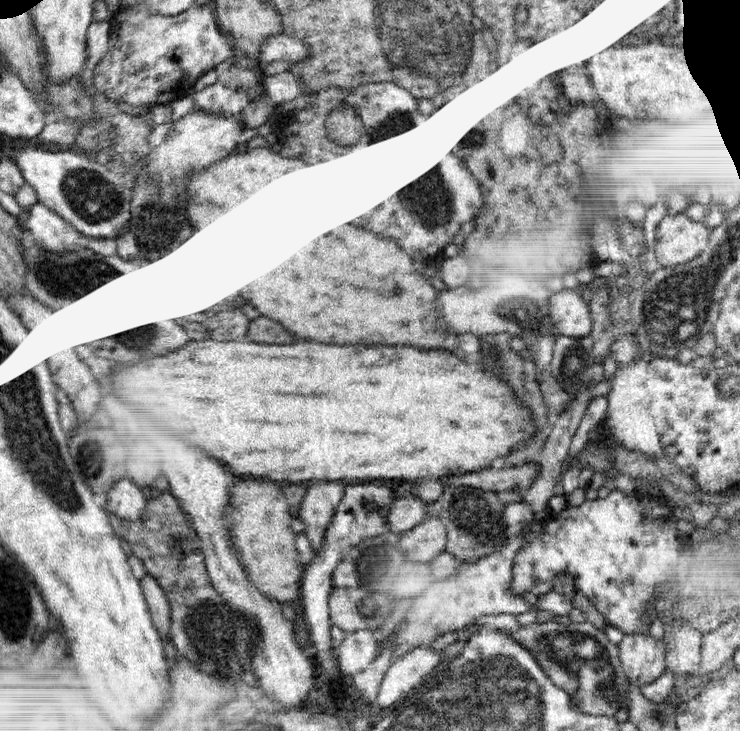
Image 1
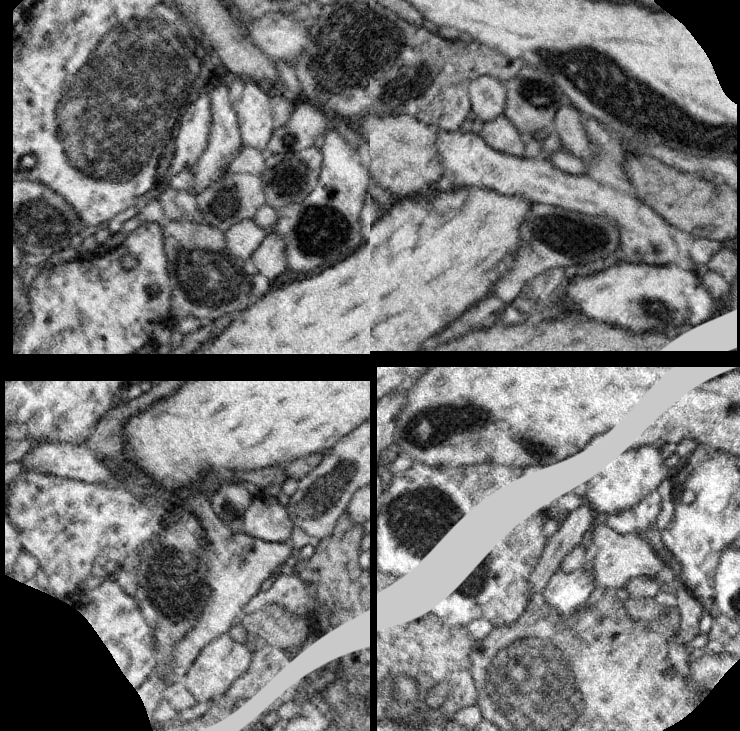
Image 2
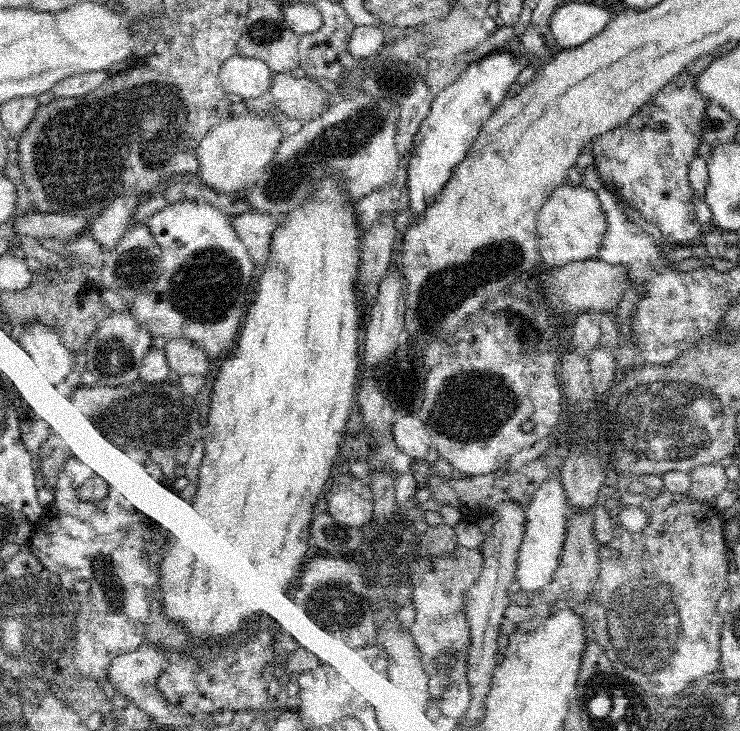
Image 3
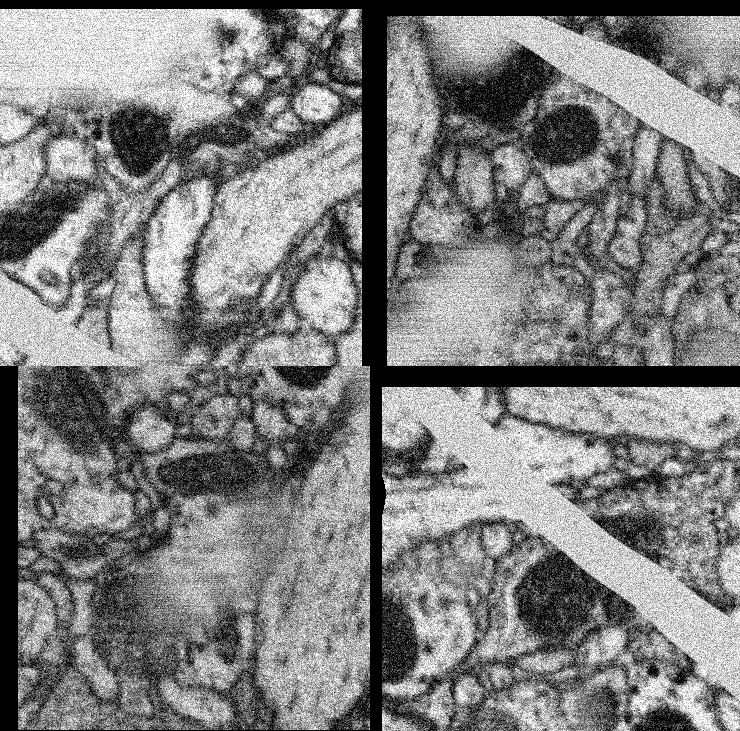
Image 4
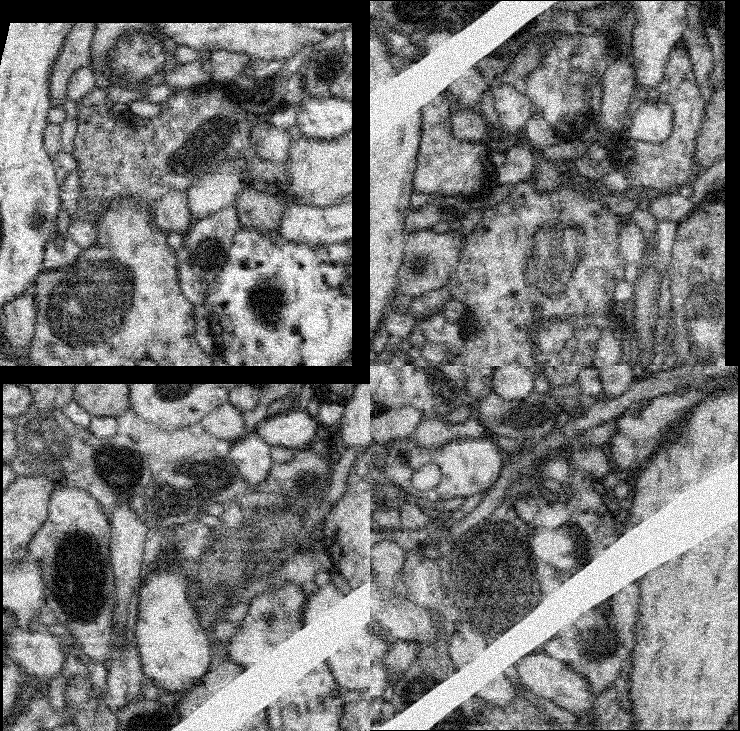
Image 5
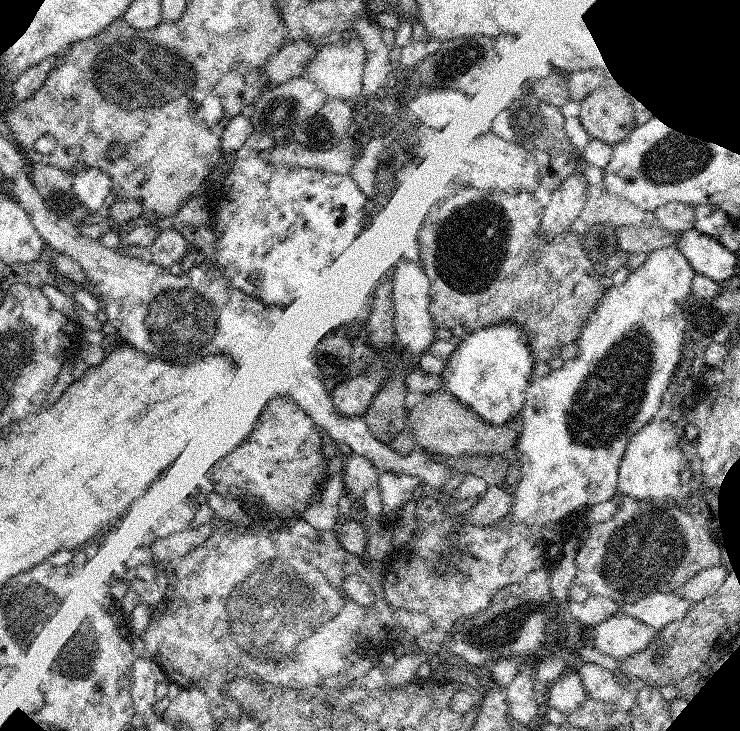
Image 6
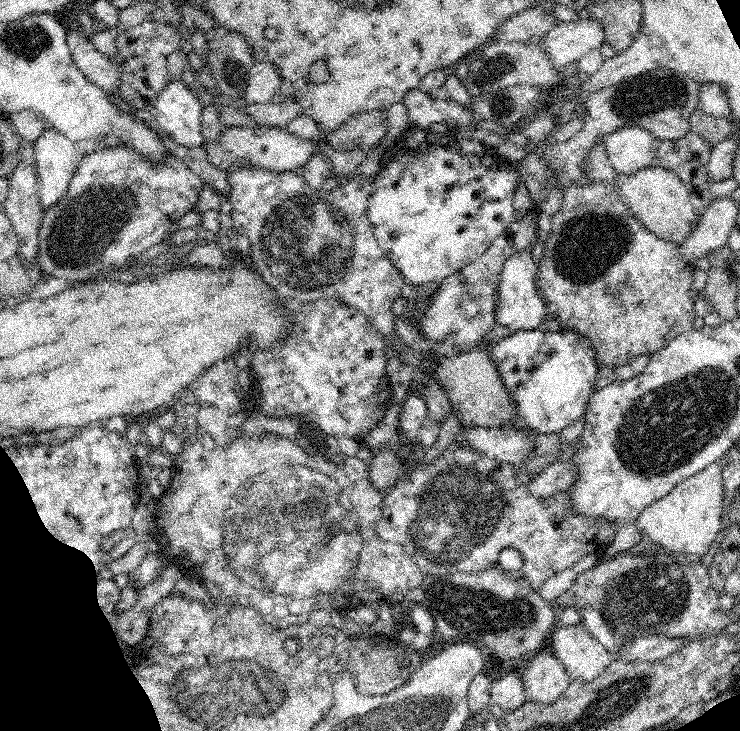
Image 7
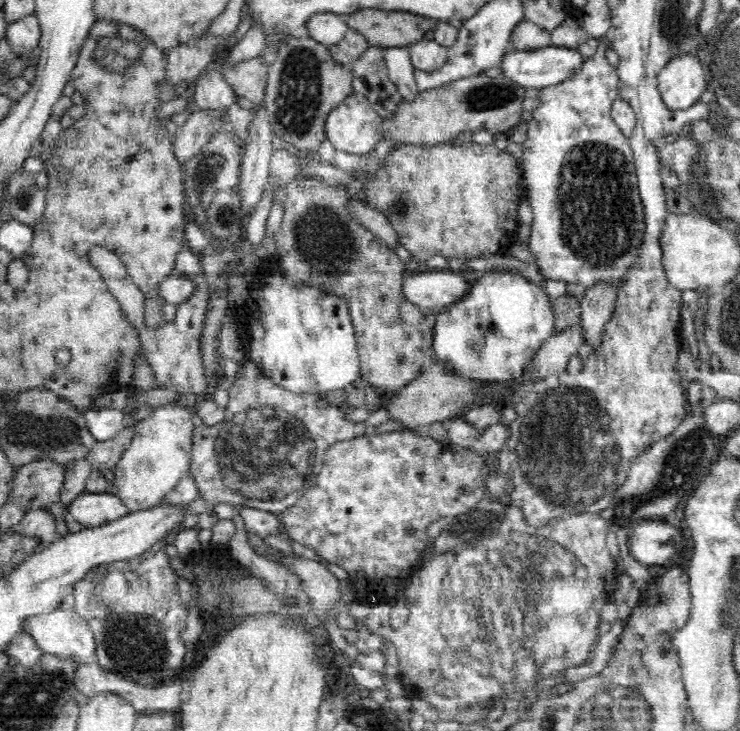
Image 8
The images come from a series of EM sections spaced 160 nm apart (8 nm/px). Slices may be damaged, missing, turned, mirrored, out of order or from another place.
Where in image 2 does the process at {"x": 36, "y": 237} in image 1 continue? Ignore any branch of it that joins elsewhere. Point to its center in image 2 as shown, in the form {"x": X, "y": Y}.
{"x": 465, "y": 158}

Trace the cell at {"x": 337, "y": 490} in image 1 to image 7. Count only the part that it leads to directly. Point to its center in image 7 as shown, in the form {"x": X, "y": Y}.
{"x": 519, "y": 304}

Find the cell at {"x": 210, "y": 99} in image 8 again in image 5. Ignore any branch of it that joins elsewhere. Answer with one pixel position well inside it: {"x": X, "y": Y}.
{"x": 221, "y": 185}

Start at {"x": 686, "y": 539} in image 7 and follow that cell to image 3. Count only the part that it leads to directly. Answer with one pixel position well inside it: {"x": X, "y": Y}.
{"x": 572, "y": 224}

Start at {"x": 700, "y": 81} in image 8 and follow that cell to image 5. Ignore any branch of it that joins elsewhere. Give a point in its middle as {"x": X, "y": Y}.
{"x": 369, "y": 415}

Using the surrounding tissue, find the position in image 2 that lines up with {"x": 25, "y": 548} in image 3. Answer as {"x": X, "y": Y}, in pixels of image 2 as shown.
{"x": 43, "y": 260}

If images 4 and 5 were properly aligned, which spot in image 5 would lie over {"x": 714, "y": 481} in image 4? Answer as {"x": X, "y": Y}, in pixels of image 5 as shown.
{"x": 286, "y": 79}

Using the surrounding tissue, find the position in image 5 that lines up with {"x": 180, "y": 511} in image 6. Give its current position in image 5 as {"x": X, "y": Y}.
{"x": 413, "y": 252}

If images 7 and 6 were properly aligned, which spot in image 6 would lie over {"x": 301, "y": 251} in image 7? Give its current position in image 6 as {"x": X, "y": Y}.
{"x": 178, "y": 329}

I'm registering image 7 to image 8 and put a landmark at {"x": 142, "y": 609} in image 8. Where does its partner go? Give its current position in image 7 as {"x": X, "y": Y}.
{"x": 114, "y": 208}

